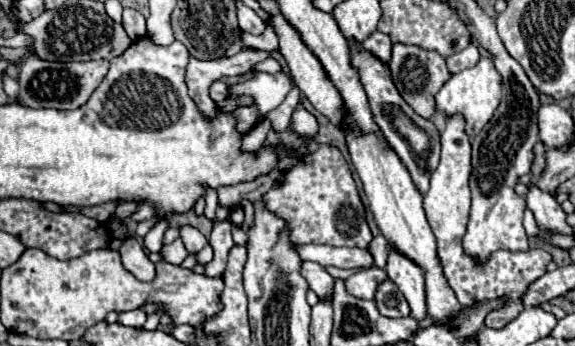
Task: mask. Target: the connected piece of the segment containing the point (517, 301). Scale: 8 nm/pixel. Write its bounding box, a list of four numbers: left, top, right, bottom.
[423,115,551,329]

